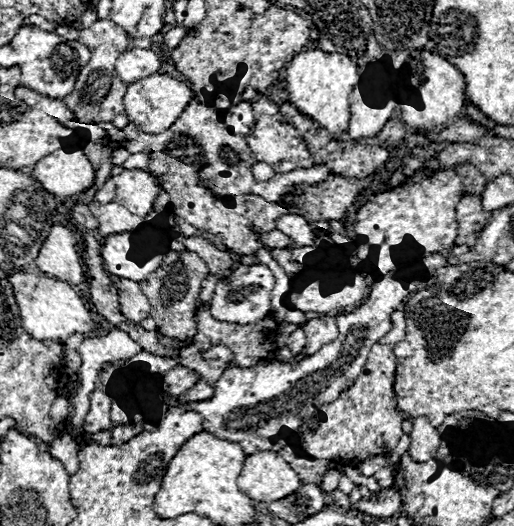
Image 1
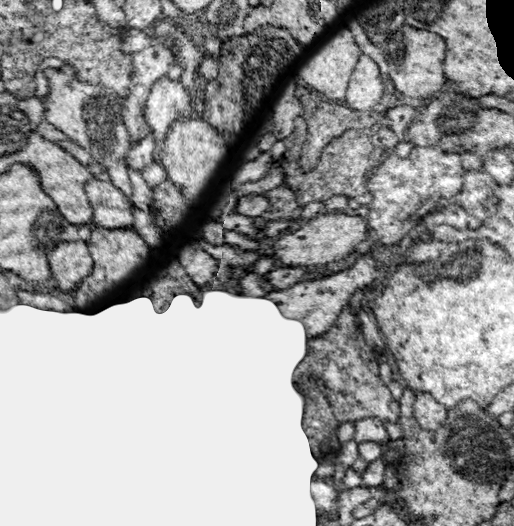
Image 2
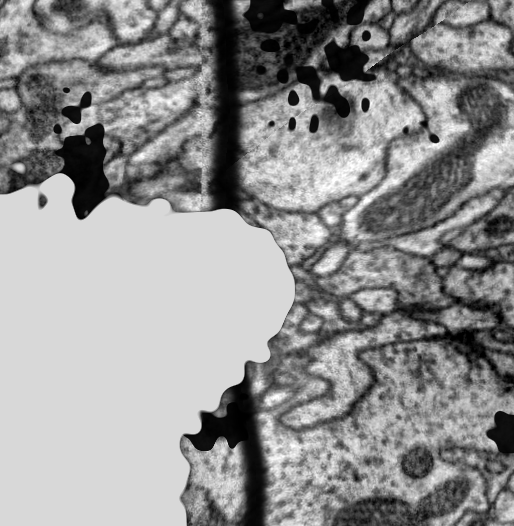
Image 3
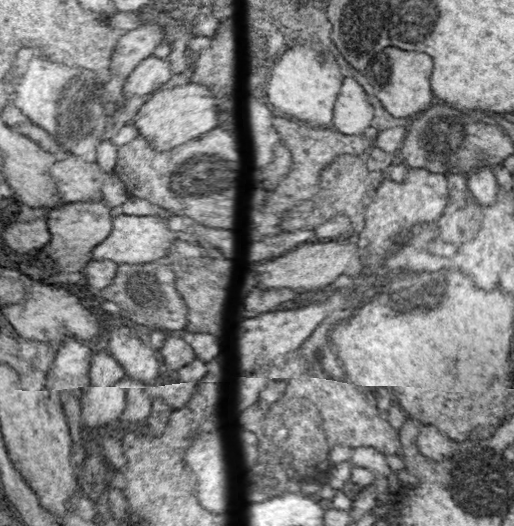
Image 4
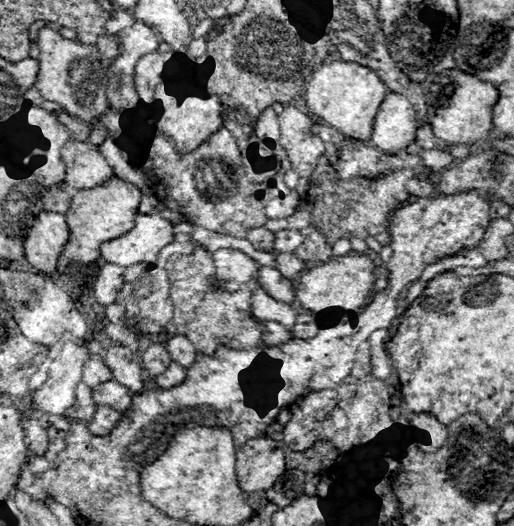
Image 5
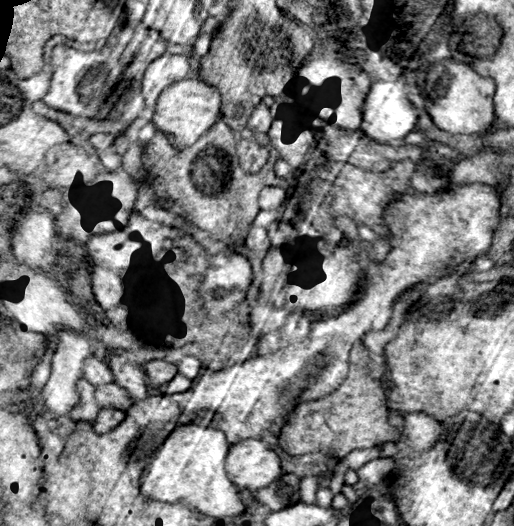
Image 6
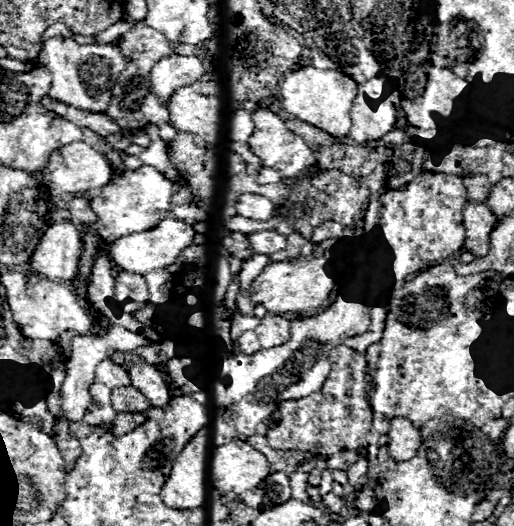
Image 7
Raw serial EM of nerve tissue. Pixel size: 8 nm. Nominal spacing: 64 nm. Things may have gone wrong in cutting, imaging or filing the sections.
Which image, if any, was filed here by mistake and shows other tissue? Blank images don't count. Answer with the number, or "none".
3

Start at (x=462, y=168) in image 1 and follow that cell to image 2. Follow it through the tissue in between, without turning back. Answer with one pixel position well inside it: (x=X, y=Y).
(x=471, y=163)

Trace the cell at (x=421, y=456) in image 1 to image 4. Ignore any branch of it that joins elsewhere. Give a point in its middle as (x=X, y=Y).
(x=436, y=445)

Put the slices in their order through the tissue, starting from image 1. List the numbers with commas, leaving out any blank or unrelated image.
1, 7, 6, 5, 2, 4

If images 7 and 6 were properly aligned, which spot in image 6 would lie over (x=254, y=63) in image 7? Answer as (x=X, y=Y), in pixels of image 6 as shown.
(x=271, y=59)

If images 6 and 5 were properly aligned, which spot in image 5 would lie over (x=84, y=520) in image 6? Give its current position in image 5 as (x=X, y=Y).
(x=71, y=517)

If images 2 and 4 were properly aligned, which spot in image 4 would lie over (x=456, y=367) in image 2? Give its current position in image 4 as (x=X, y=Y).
(x=460, y=400)

